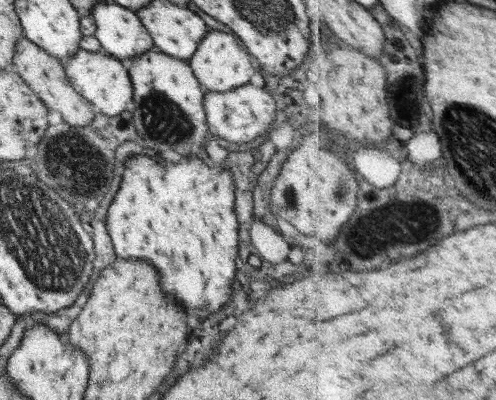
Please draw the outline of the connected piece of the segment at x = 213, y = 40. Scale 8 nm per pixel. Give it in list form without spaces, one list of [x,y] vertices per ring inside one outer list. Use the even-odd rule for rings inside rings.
[[[209,29],[205,33],[205,37],[197,43],[197,49],[195,49],[193,56],[187,60],[187,63],[200,83],[199,87],[202,92],[225,93],[225,91],[231,91],[235,87],[249,83],[249,77],[254,73],[251,56],[236,39],[236,36],[218,30]]]

